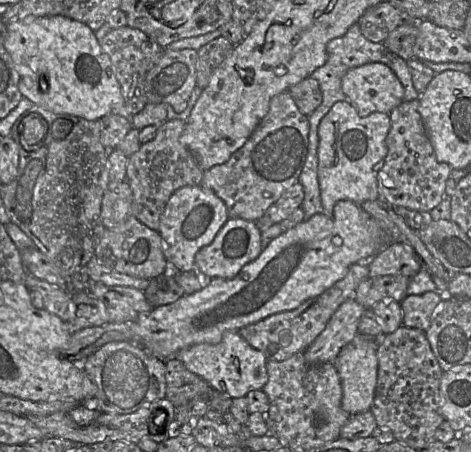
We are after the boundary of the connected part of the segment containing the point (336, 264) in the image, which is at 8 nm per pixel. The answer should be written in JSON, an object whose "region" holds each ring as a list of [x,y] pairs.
{"region":[[[340,200],[334,206],[332,217],[318,213],[283,232],[263,248],[255,260],[245,264],[235,277],[206,279],[201,290],[185,294],[171,304],[155,307],[147,314],[140,314],[136,322],[142,329],[143,347],[166,361],[180,350],[196,344],[218,344],[227,331],[238,331],[273,314],[294,310],[344,278],[353,264],[368,262],[383,250],[381,231],[377,221],[360,205],[351,200]]]}

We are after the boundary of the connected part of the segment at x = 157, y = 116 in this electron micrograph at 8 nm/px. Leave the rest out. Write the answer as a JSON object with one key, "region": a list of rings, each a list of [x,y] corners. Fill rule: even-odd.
{"region":[[[197,85],[193,89],[188,104],[184,111],[176,112],[169,104],[155,104],[147,103],[145,107],[136,115],[131,118],[132,127],[138,130],[146,126],[159,127],[166,121],[170,120],[182,120],[186,121],[196,104],[203,89],[200,89]]]}

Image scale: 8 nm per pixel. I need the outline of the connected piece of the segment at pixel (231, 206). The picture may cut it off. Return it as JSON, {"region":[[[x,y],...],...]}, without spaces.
{"region":[[[289,91],[271,99],[268,113],[262,118],[246,143],[223,164],[205,171],[200,186],[212,190],[226,205],[229,218],[257,221],[281,195],[299,180],[305,164],[309,142],[309,119],[302,114]]]}

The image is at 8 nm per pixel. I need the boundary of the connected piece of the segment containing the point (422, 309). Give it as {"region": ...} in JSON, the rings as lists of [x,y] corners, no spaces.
{"region":[[[436,291],[405,296],[400,302],[403,315],[402,325],[426,331],[442,302],[442,294]]]}

